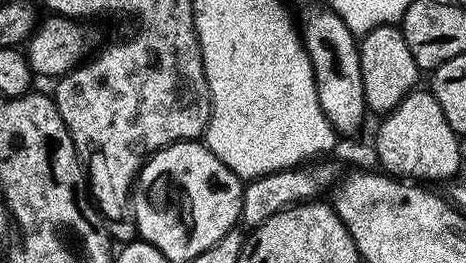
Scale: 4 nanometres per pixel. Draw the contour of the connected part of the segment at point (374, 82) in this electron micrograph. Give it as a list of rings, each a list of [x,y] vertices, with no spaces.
[[[384,23],[371,29],[359,39],[359,65],[363,69],[363,97],[370,112],[378,111],[384,117],[394,111],[401,101],[418,86],[419,69],[415,65],[415,57],[411,57],[411,49],[407,49],[407,41],[403,37],[400,26]]]

